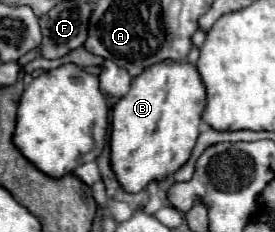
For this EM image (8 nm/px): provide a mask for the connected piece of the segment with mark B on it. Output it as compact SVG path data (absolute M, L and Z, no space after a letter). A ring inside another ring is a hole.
M159 62L135 76L131 90L115 104L111 120L111 168L117 182L127 192L141 192L149 182L159 182L173 176L191 156L191 150L199 136L201 112L205 110L205 86L195 66L185 62Z

